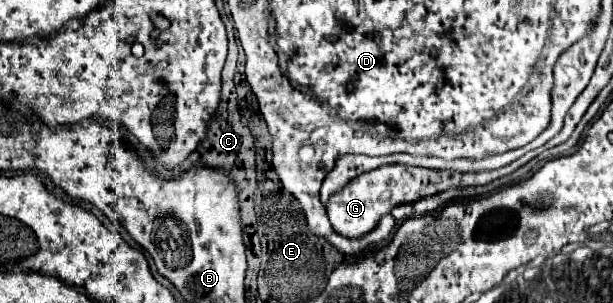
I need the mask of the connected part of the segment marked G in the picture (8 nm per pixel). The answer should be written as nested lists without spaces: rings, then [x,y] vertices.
[[[386,165],[352,179],[352,183],[348,183],[344,189],[340,189],[330,197],[326,211],[332,227],[340,231],[342,237],[360,239],[370,231],[374,231],[380,217],[390,213],[400,203],[414,203],[416,199],[426,199],[428,195],[436,195],[440,191],[446,191],[448,187],[470,187],[470,185],[476,185],[472,173],[456,173],[456,177],[452,179],[440,179],[440,171],[404,167],[404,165]]]

